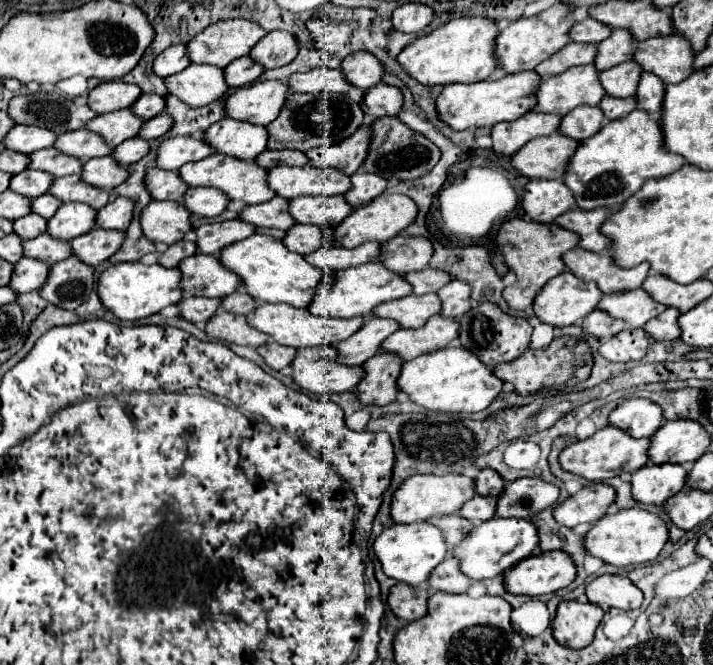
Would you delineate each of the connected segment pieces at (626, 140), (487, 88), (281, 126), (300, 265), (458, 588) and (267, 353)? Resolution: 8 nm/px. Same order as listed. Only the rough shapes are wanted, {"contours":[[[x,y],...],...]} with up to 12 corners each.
{"contours":[[[636,108],[578,144],[576,206],[618,210],[684,164]],[[540,76],[448,84],[436,98],[454,130],[512,122],[536,106]],[[288,94],[270,150],[338,144],[362,126],[346,94]],[[252,234],[218,260],[260,302],[308,308],[322,270]],[[450,556],[430,574],[430,586],[462,594],[470,588],[460,560]],[[276,342],[262,344],[256,352],[272,370],[290,366],[294,348]]]}

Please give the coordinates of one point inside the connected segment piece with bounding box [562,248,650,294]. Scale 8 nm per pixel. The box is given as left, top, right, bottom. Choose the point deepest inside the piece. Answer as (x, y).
(588, 266)

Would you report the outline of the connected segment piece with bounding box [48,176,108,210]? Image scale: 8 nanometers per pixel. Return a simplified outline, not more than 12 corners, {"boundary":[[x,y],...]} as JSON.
{"boundary":[[80,176],[52,182],[48,194],[62,204],[84,202],[92,208],[108,204],[108,192],[84,184]]}

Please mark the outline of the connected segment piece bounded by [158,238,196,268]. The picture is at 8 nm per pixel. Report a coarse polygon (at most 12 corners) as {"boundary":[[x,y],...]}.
{"boundary":[[178,240],[158,258],[164,268],[176,268],[180,260],[196,254],[196,244]]}

